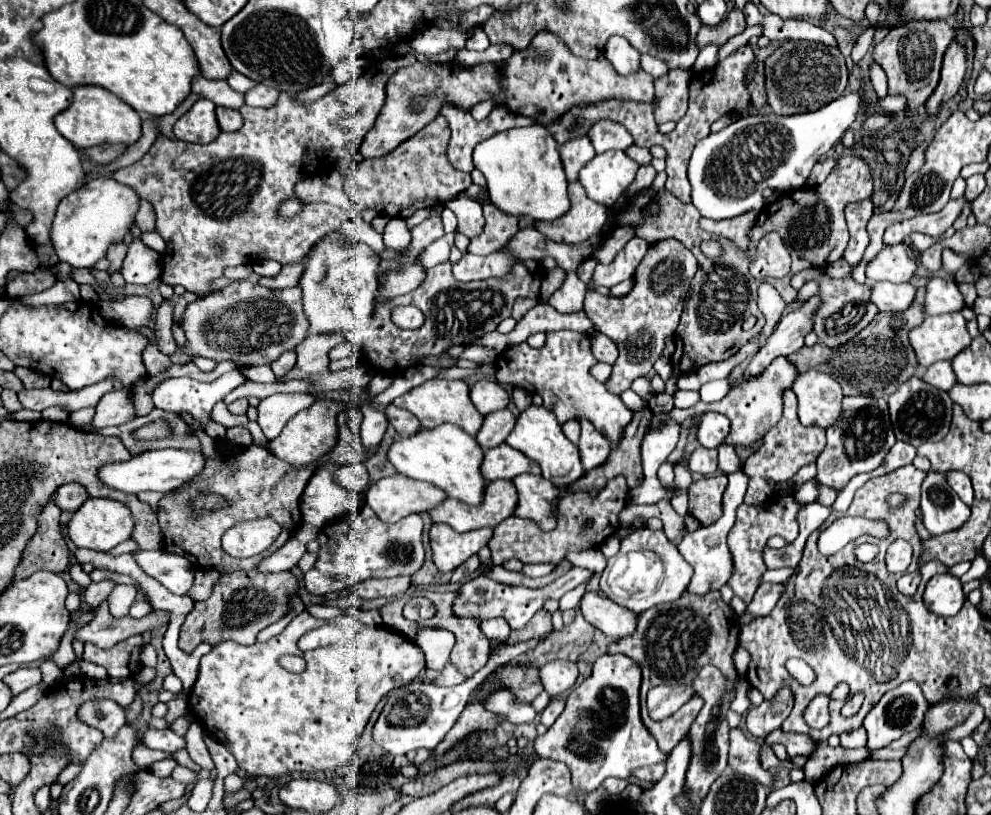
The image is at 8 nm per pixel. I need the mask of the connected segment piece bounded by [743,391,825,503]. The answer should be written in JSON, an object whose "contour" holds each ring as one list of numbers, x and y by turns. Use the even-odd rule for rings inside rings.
{"contour":[[793,391,783,393,783,417,781,421,763,437,761,447,745,461,743,471,751,475,751,483,745,495,745,503,767,503,771,497,771,489,767,485,767,479,773,479,775,483,791,481,791,477,807,463,815,463,819,451,823,451,825,443,825,429,821,427,803,427,797,417,797,397]]}

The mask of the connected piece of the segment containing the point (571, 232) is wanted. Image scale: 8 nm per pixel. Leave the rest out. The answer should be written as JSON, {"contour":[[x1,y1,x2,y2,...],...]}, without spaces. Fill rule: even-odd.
{"contour":[[581,183,569,185,569,199,571,211,563,215,563,219,557,219,555,223,535,223,535,229,557,243,583,243,601,233,607,223,609,209,591,201]]}

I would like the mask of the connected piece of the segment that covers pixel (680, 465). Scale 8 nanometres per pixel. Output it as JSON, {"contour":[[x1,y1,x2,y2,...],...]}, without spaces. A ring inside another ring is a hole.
{"contour":[[681,459,681,461,677,461,677,463,673,465,673,469,675,469,675,485,677,485,679,489,689,487,689,485,693,483,691,473,689,473,689,469,685,467,685,463,687,463,687,459]]}

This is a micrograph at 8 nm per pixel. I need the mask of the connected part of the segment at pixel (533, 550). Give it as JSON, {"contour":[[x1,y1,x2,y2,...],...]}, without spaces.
{"contour":[[615,477,607,481,597,495,589,495,587,491,573,491,573,493,567,491,559,503,559,525,555,527,555,531,549,531,549,533,539,531,539,527,535,527,527,519,519,519,519,517,505,519,503,523,499,523,499,527,495,527,493,539,489,541,493,563,505,563,511,557,517,557,521,563,559,563,571,551,585,551,585,549,599,547,607,537,611,537,619,529,619,513,627,503,627,493,629,493,629,487,623,477]]}

